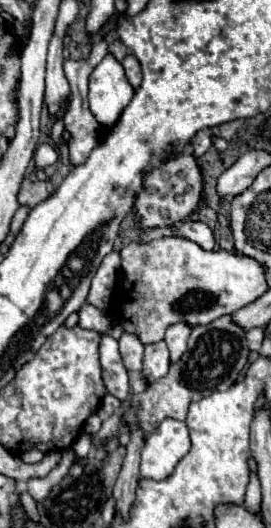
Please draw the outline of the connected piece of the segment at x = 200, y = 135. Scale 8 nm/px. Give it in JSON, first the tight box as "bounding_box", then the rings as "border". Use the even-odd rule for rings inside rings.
{"bounding_box":[190,129,212,157],"border":[[[202,129],[202,131],[198,131],[198,133],[192,137],[190,145],[194,147],[194,155],[196,155],[196,157],[204,155],[204,153],[208,151],[208,147],[212,145],[212,133],[210,133],[210,129]]]}

